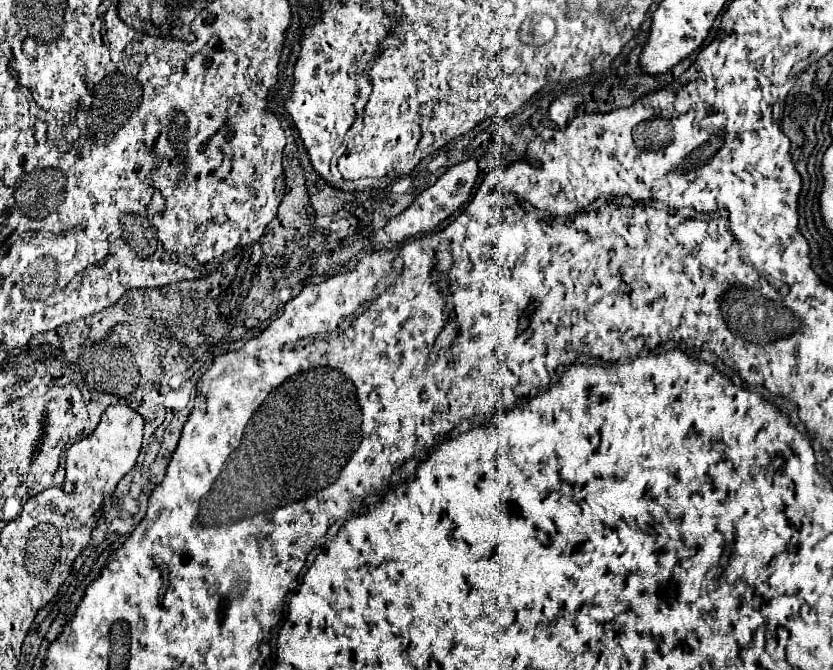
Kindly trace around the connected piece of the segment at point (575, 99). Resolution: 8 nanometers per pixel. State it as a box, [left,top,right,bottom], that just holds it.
[548,96,582,128]

